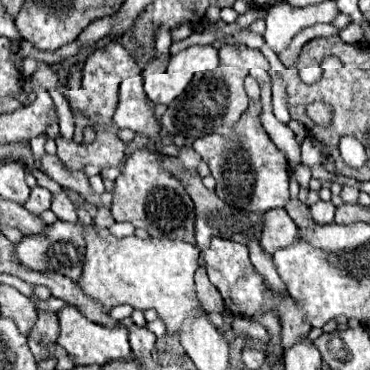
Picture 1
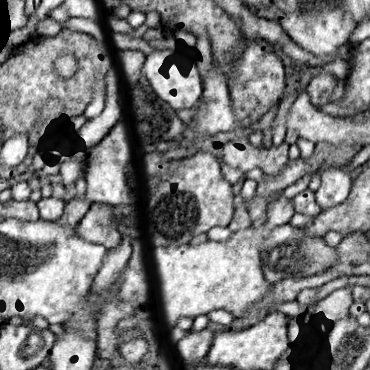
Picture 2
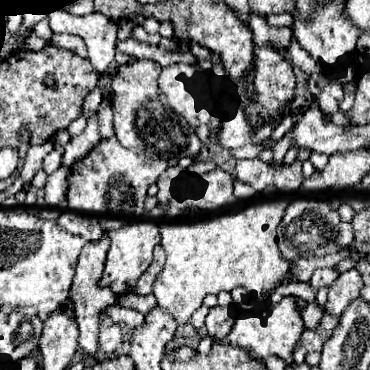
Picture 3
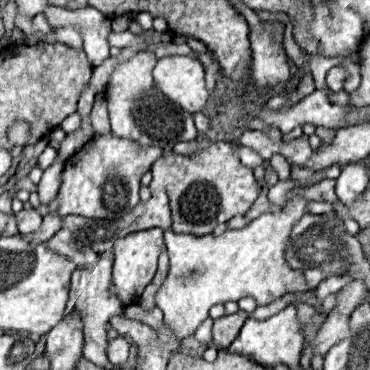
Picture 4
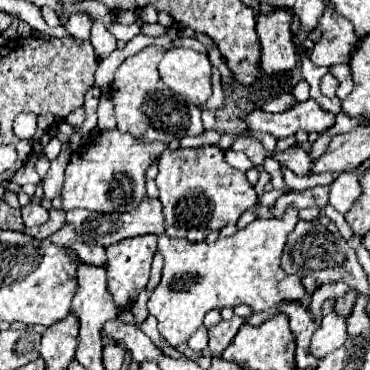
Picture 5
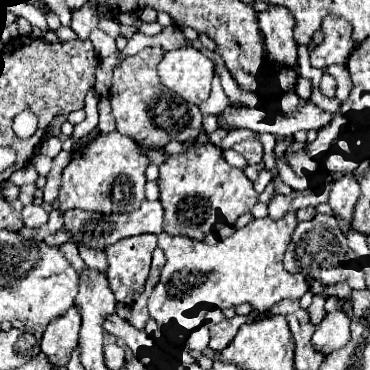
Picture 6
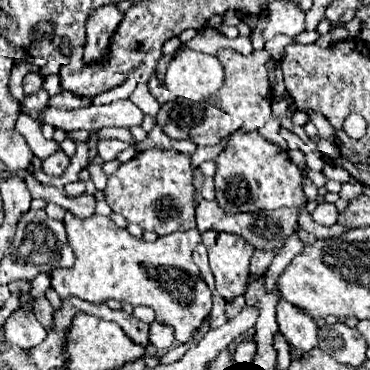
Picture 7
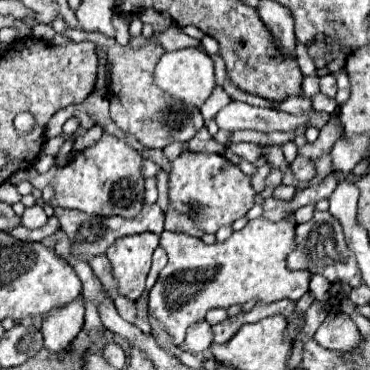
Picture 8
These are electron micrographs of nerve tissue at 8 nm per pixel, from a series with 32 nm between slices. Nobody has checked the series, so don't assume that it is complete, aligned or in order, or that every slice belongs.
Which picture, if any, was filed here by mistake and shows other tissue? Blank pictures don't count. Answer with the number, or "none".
none

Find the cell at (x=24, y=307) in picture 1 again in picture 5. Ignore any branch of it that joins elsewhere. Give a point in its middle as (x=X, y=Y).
(x=344, y=306)

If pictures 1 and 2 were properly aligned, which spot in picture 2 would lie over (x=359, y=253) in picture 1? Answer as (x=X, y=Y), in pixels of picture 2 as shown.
(x=14, y=249)

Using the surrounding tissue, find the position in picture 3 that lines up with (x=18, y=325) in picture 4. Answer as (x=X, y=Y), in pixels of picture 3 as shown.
(x=25, y=302)

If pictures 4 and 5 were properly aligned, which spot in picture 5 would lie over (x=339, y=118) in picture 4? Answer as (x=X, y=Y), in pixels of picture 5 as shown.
(x=333, y=125)

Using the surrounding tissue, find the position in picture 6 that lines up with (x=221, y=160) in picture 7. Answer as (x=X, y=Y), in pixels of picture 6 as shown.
(x=138, y=163)

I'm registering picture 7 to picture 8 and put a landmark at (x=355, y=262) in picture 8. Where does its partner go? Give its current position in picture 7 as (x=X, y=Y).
(x=4, y=259)

